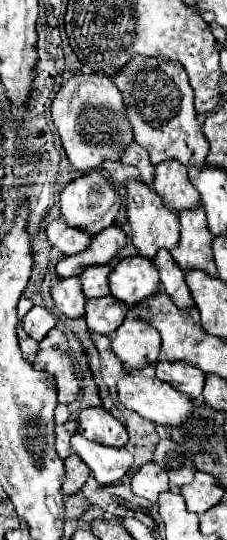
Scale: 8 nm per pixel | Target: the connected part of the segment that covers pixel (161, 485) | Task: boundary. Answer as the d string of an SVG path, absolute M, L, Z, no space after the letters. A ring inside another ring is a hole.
M154 462L144 464L132 474L132 492L150 502L158 500L158 494L168 490L168 474Z

